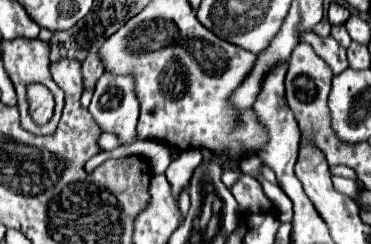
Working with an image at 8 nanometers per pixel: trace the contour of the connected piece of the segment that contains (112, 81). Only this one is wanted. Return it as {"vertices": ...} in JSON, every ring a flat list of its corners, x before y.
{"vertices":[[105,72,95,86,89,112,103,132,119,138,121,146,137,142,139,102,129,76,111,76]]}

